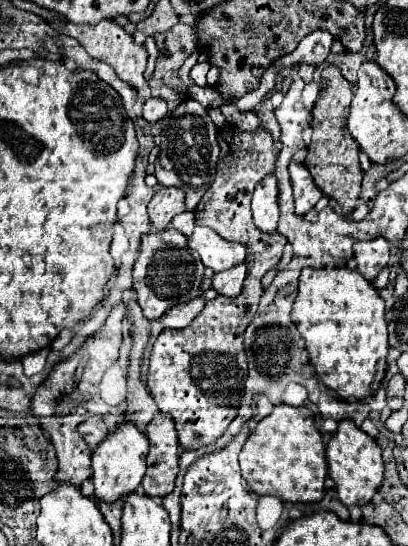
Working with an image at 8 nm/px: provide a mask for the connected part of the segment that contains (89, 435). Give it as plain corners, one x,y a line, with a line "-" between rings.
88,417
80,427
78,433
84,437
84,441
88,443
88,447
94,451
104,437
108,437
110,429
106,427
106,423
102,421
102,417

